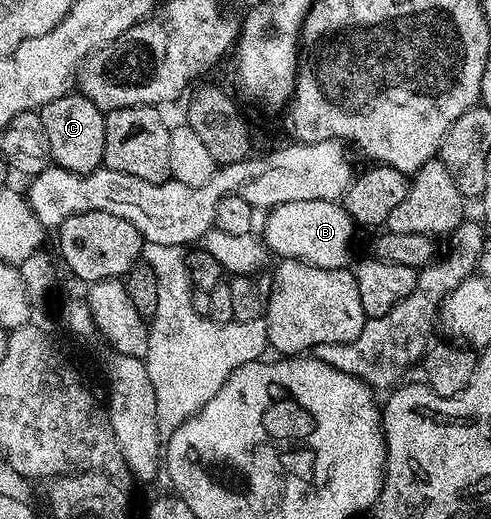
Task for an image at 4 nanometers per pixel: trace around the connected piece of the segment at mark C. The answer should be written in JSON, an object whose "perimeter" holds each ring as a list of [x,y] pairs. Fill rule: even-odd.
{"perimeter":[[[66,95],[41,112],[44,133],[48,137],[50,157],[55,168],[74,177],[93,174],[103,166],[106,157],[107,116],[85,96]]]}

